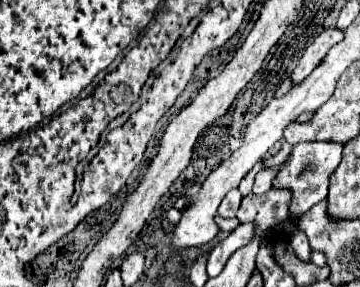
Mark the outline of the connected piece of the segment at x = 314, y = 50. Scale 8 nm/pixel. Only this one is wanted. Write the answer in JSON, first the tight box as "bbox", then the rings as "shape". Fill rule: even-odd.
{"bbox":[291,28,343,84],"shape":[[[327,28],[327,30],[323,30],[323,32],[313,40],[313,44],[307,46],[303,58],[299,60],[297,68],[293,70],[293,74],[291,74],[293,84],[299,84],[301,80],[305,80],[307,74],[313,72],[313,68],[323,60],[323,56],[327,54],[327,50],[329,50],[333,44],[341,42],[341,40],[343,40],[343,30],[339,30],[339,28]]]}

